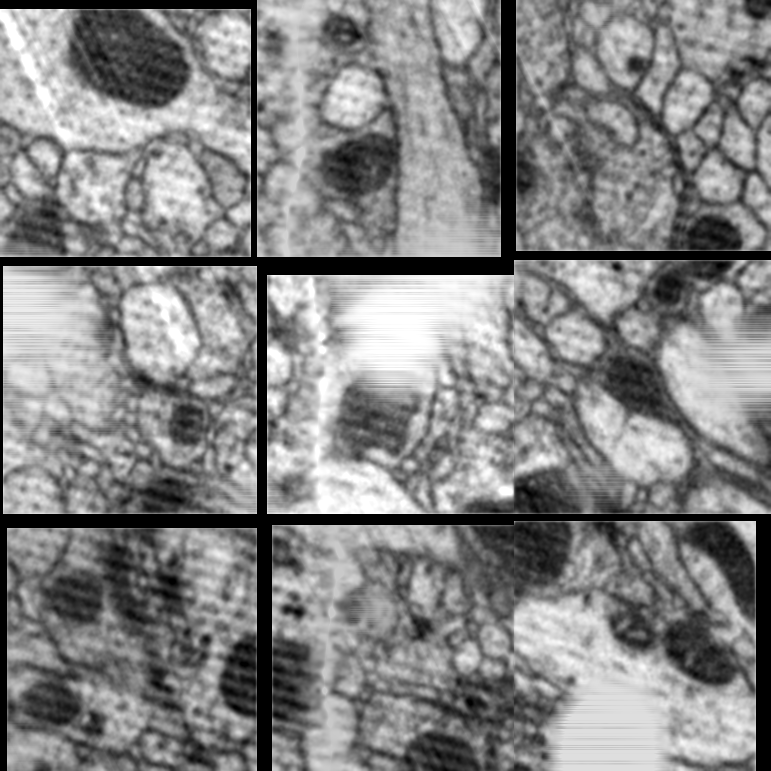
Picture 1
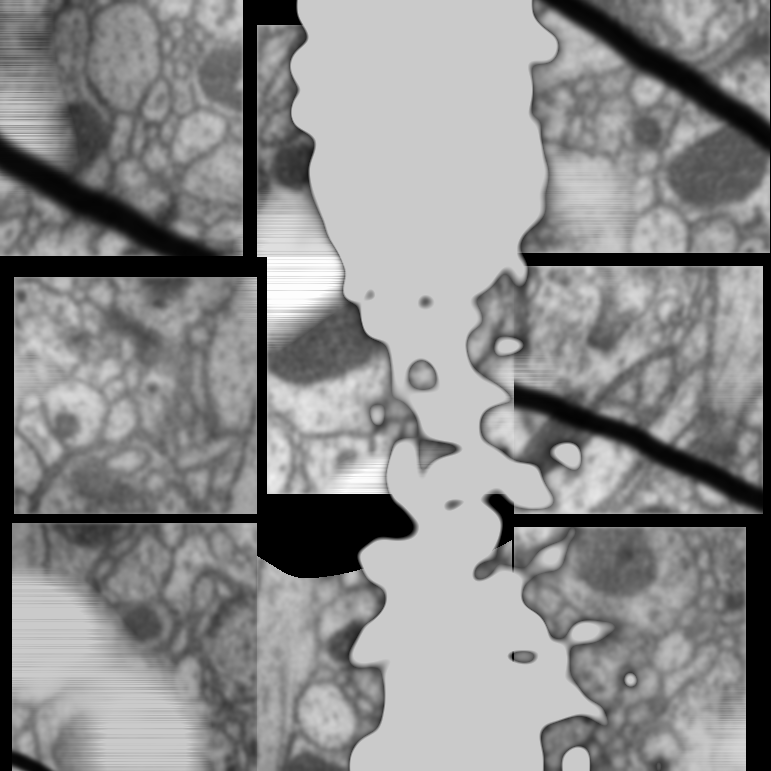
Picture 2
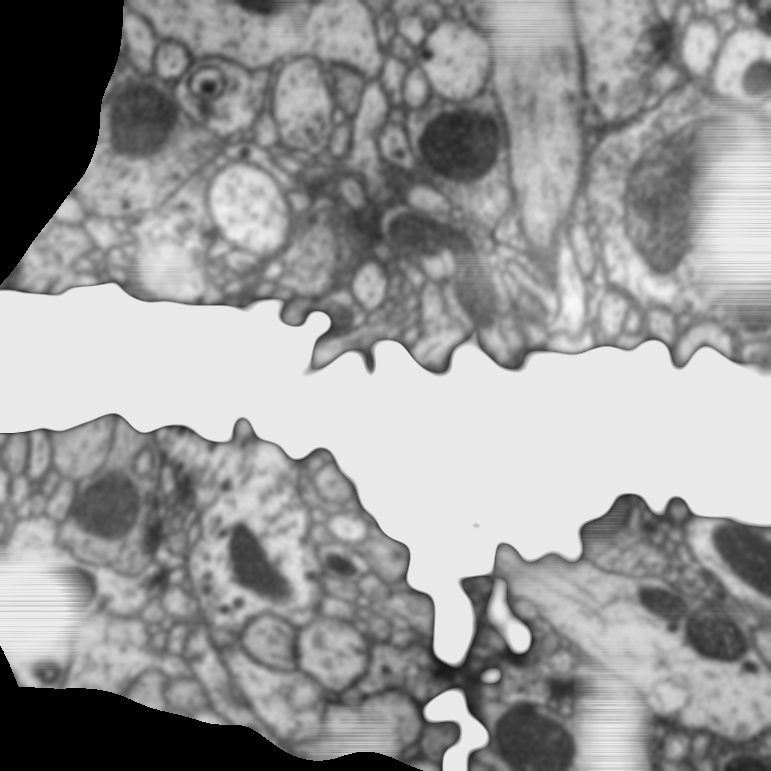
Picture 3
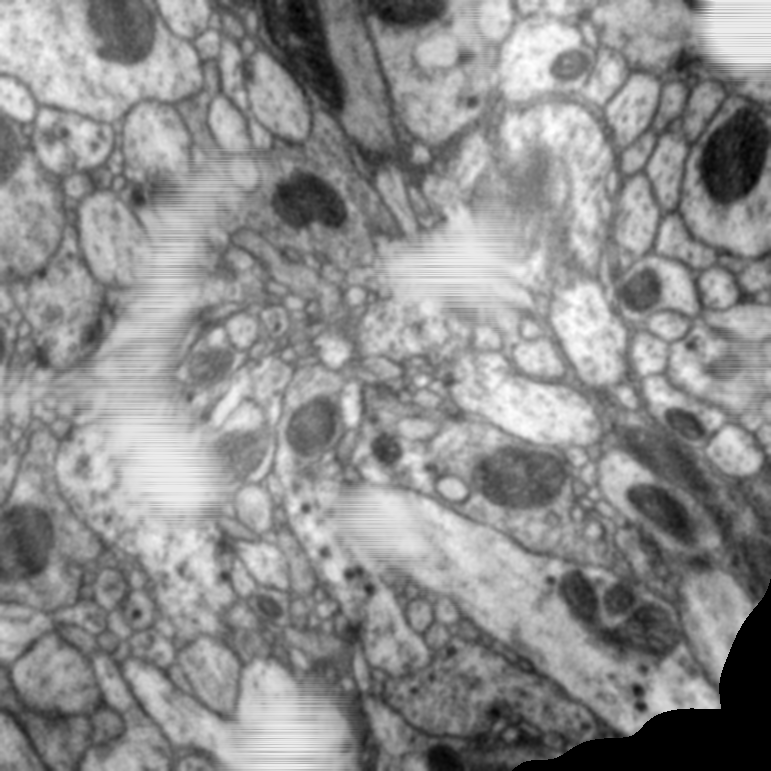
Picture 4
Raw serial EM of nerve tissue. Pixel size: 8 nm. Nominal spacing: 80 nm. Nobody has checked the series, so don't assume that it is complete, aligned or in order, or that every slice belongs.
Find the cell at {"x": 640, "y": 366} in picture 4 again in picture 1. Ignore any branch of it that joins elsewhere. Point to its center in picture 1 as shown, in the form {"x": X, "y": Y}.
{"x": 721, "y": 306}

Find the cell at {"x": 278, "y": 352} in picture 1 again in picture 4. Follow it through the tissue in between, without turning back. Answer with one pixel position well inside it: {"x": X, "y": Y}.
{"x": 245, "y": 330}

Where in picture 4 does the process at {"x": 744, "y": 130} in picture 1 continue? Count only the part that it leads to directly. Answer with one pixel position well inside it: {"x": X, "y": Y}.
{"x": 666, "y": 163}

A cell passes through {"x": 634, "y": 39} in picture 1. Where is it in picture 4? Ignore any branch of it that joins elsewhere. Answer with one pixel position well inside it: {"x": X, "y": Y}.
{"x": 541, "y": 55}

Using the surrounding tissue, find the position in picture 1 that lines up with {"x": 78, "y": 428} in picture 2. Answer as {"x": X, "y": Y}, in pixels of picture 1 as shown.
{"x": 620, "y": 68}

